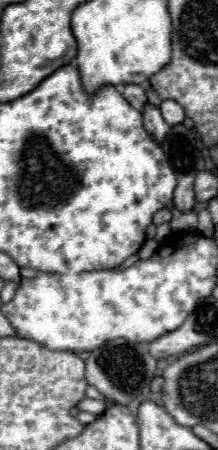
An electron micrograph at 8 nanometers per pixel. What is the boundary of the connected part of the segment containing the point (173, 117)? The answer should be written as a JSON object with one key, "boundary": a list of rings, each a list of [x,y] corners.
{"boundary":[[[164,101],[160,105],[160,113],[164,117],[164,121],[174,127],[174,125],[180,125],[184,121],[184,109],[180,105],[176,105],[176,101]]]}

